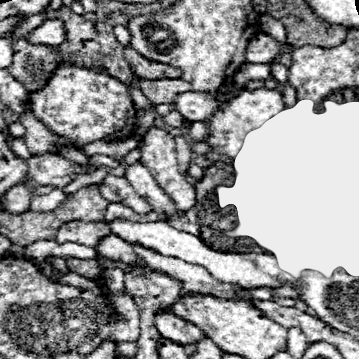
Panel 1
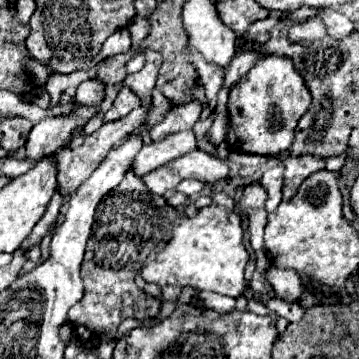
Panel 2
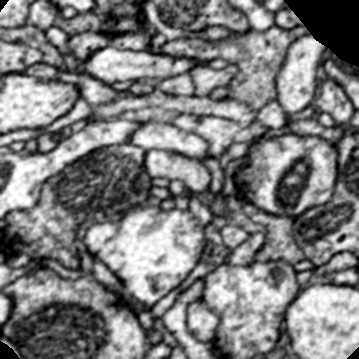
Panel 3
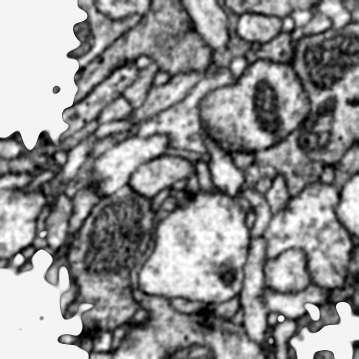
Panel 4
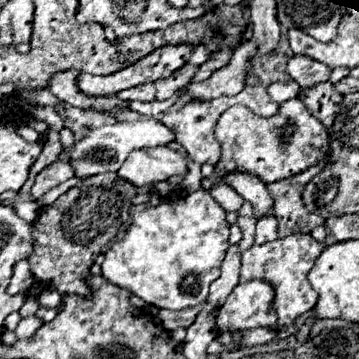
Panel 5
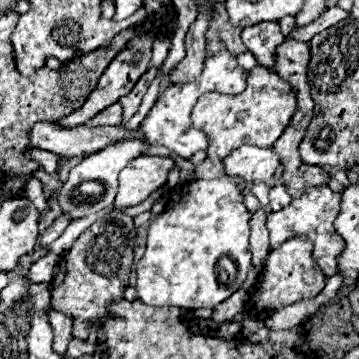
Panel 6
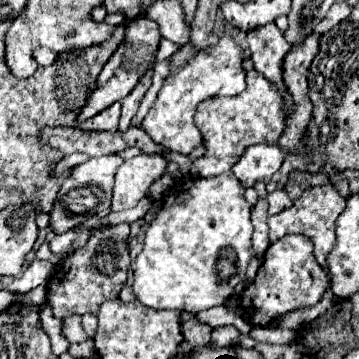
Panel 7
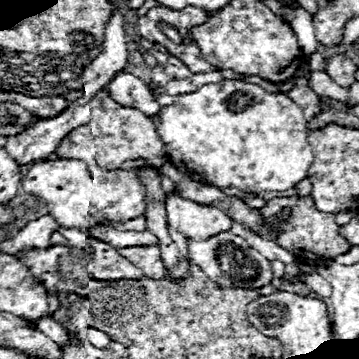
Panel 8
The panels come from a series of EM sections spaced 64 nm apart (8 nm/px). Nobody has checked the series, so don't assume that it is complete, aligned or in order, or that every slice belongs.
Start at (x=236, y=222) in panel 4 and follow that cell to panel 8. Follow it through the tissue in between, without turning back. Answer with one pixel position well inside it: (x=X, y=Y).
(x=229, y=133)

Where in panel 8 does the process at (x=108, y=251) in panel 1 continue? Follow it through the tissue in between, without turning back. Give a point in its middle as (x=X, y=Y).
(x=147, y=257)

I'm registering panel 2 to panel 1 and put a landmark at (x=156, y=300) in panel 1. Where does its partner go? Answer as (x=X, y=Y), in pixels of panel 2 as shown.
(x=68, y=129)

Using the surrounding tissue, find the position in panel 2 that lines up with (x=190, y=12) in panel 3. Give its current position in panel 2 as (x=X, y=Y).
(x=84, y=42)

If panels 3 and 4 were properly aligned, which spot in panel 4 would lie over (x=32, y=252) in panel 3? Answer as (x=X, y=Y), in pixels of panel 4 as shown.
(x=109, y=328)

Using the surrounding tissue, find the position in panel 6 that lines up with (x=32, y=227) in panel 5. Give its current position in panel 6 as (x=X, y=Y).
(x=59, y=277)

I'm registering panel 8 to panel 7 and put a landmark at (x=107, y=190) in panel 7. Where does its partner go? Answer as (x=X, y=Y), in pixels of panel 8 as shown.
(x=210, y=236)

